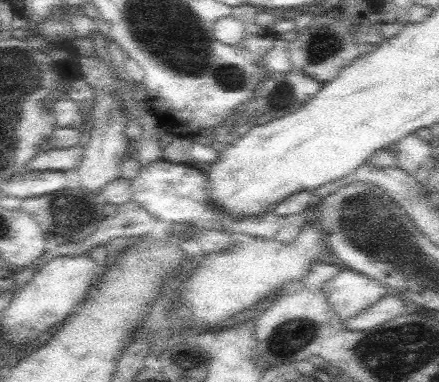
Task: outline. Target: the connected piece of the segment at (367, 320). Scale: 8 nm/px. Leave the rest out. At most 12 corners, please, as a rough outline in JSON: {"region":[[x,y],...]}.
{"region":[[386,294],[362,314],[346,320],[352,332],[370,330],[400,314],[408,302]]}

